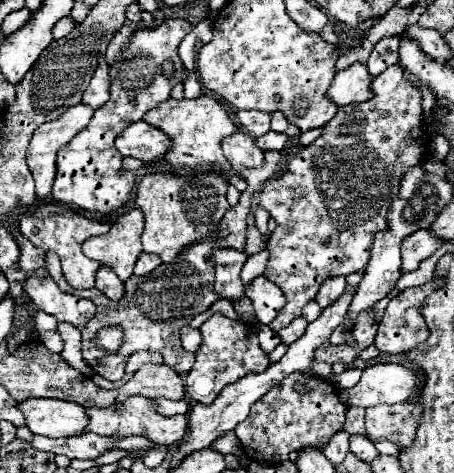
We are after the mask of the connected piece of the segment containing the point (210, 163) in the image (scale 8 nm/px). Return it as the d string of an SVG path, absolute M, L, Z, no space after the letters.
M198 97L198 99L168 99L164 103L160 103L158 107L154 107L152 111L148 111L142 117L146 123L154 125L156 129L164 131L170 137L170 149L166 153L166 161L172 167L202 167L206 165L208 169L218 169L228 173L230 171L230 163L226 161L226 157L222 155L220 149L220 141L232 133L238 131L238 127L230 121L228 113L222 109L222 105L212 99L212 97Z

